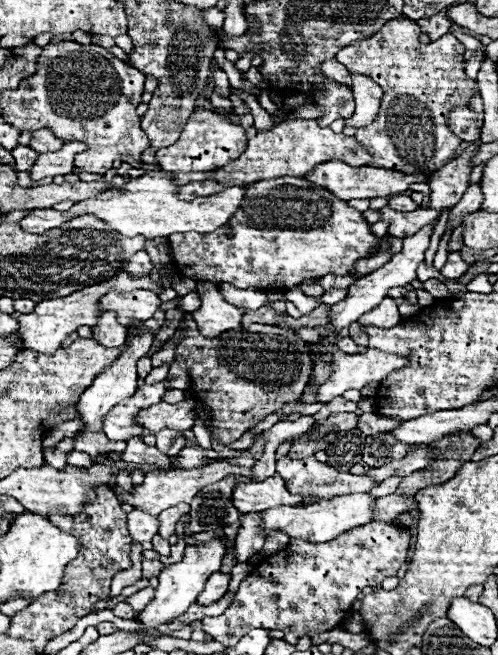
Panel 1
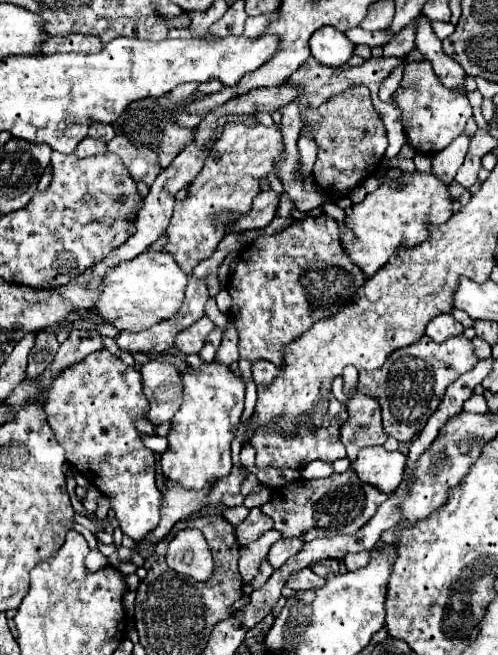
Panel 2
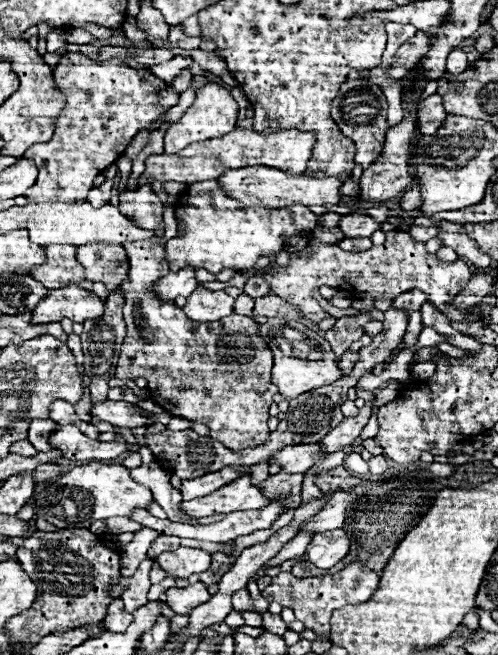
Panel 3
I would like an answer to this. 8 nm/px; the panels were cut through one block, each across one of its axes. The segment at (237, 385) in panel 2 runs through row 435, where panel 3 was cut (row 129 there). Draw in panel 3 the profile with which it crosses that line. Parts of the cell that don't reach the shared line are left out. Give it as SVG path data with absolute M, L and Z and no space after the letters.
M206 84L196 92L196 100L186 110L186 114L172 128L168 128L168 132L164 136L164 150L168 154L178 154L188 144L194 144L200 140L220 138L220 136L224 136L236 128L236 120L238 120L238 104L230 96L230 92L218 84Z

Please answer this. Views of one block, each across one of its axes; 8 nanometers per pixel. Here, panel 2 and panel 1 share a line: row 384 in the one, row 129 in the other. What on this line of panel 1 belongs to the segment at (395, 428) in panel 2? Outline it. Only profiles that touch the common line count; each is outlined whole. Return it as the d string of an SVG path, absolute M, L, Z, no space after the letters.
M394 18L372 38L356 42L352 46L342 48L336 54L336 60L348 68L348 72L370 76L376 84L382 86L384 98L380 106L380 116L366 128L358 128L356 140L364 144L366 152L372 156L370 164L376 168L396 168L398 172L428 172L432 176L440 170L446 160L452 160L460 138L448 128L448 112L454 106L468 106L476 82L464 74L464 45L452 34L447 33L430 44L422 44L418 28L408 18Z

